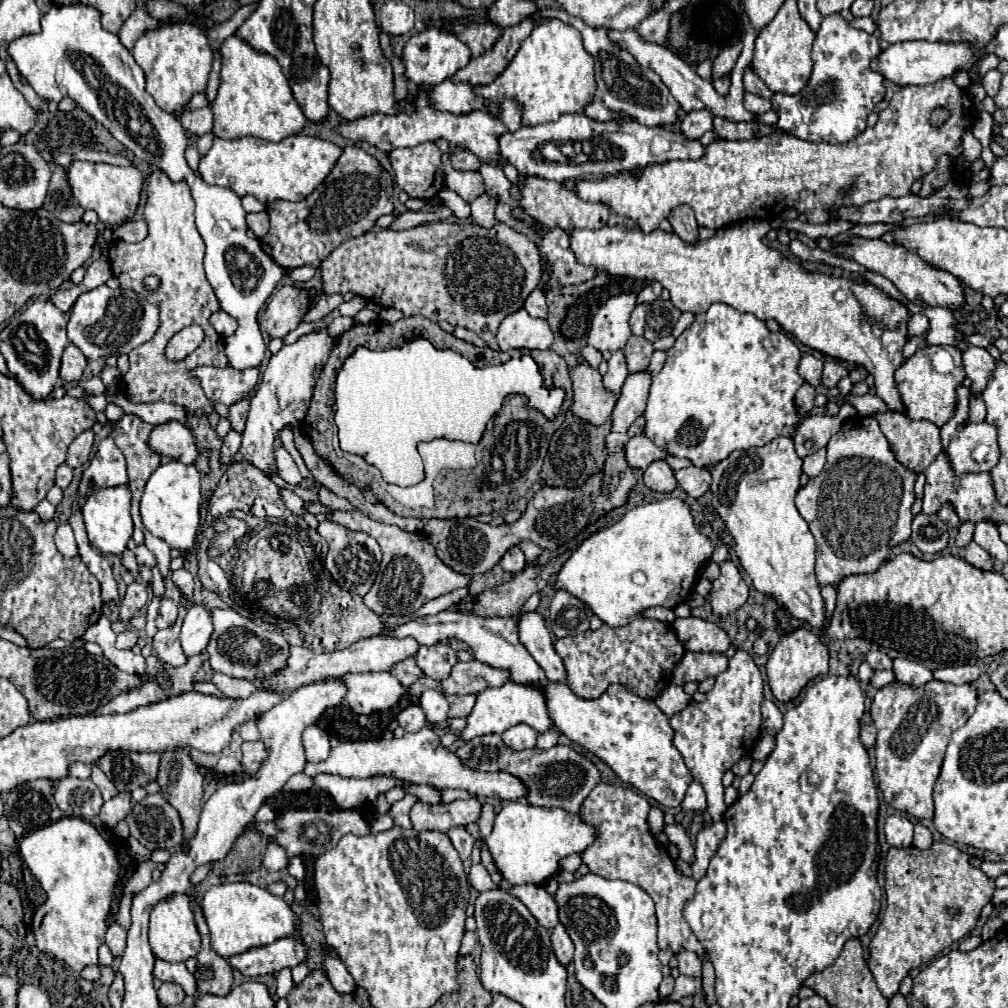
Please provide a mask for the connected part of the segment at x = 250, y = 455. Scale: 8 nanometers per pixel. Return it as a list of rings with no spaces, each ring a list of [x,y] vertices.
[[[328,328],[314,330],[310,334],[300,336],[294,344],[284,344],[280,352],[272,354],[262,380],[250,398],[250,410],[248,410],[248,420],[246,420],[246,430],[242,434],[242,446],[240,452],[234,456],[234,460],[248,460],[254,466],[258,466],[262,472],[276,472],[274,466],[274,438],[278,432],[286,426],[300,426],[300,422],[306,416],[310,398],[312,398],[312,388],[316,378],[320,376],[328,354],[334,346],[332,336],[328,334]]]

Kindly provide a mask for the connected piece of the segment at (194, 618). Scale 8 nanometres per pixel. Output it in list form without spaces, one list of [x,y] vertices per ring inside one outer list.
[[[194,604],[184,616],[182,630],[180,630],[180,644],[184,654],[186,656],[200,654],[206,648],[210,634],[212,634],[212,622],[208,610]]]

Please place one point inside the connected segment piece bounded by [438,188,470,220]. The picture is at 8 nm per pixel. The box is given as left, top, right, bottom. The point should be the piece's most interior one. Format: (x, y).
(451, 199)

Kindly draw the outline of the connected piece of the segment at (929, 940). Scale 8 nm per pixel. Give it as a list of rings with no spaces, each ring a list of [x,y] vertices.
[[[934,842],[926,850],[890,848],[886,854],[886,912],[870,942],[868,968],[880,992],[890,998],[898,992],[902,978],[952,942],[968,936],[978,922],[982,906],[992,900],[994,880],[970,864],[970,854],[954,844]]]

